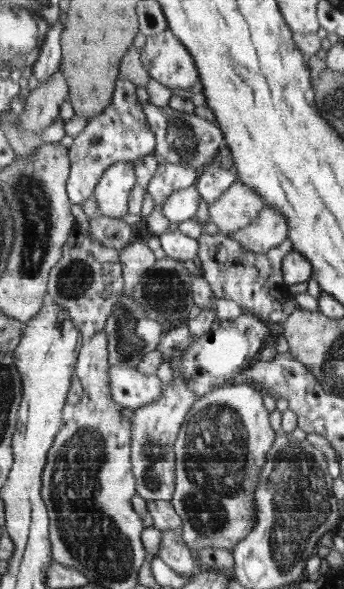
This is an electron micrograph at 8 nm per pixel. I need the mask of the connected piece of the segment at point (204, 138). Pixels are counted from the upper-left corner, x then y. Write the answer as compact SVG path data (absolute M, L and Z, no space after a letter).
M150 102L144 105L144 110L150 127L156 132L156 154L169 163L195 168L198 172L214 163L217 150L225 143L225 135L217 122L207 121L194 114L179 114L170 106L161 108Z

